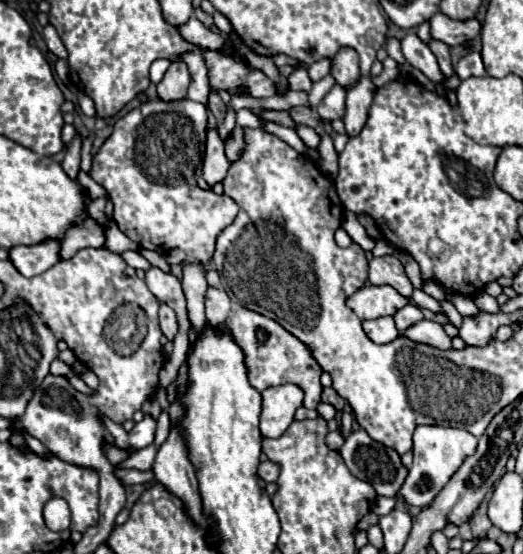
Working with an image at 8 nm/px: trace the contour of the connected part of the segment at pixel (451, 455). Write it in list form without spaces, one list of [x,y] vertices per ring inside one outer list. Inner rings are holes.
[[[417,426],[413,434],[413,464],[409,468],[409,476],[405,486],[401,488],[401,498],[405,498],[411,506],[427,506],[445,486],[445,482],[453,476],[453,472],[461,466],[461,462],[471,456],[477,448],[477,438],[467,430],[451,428],[451,426]]]

